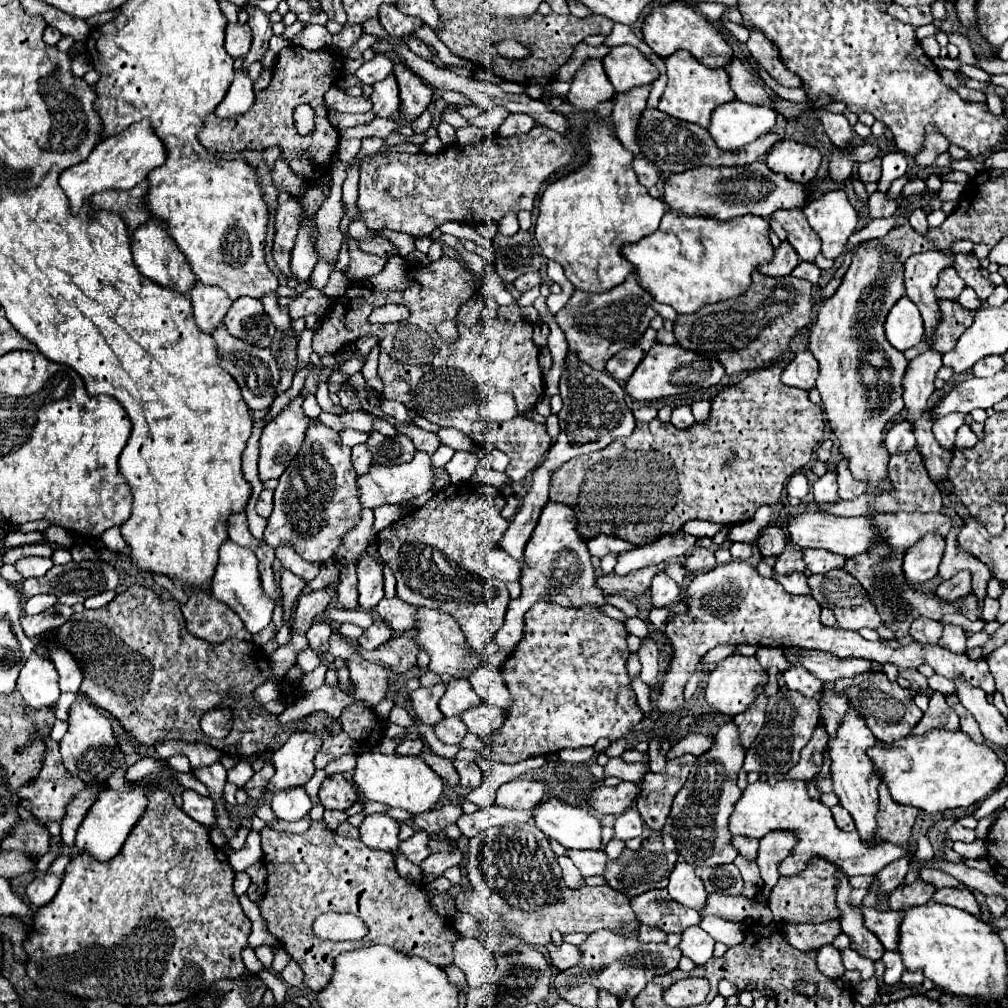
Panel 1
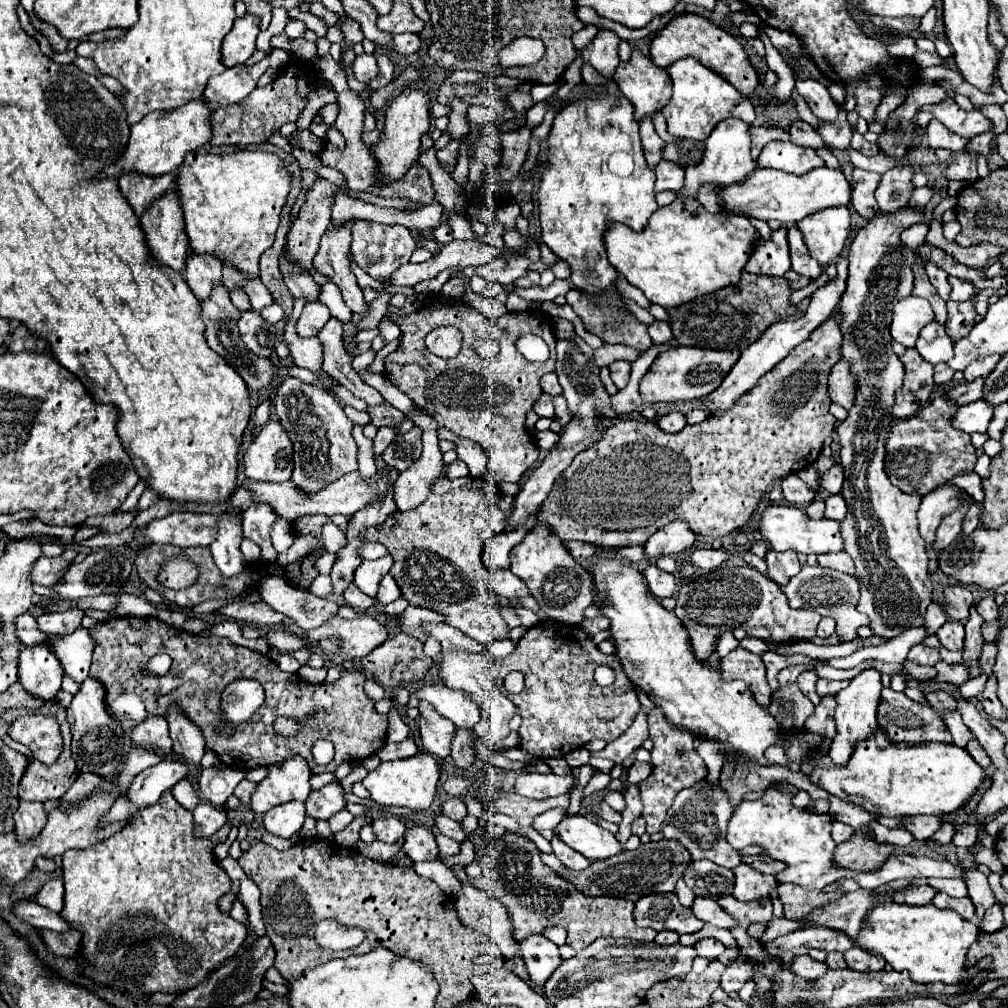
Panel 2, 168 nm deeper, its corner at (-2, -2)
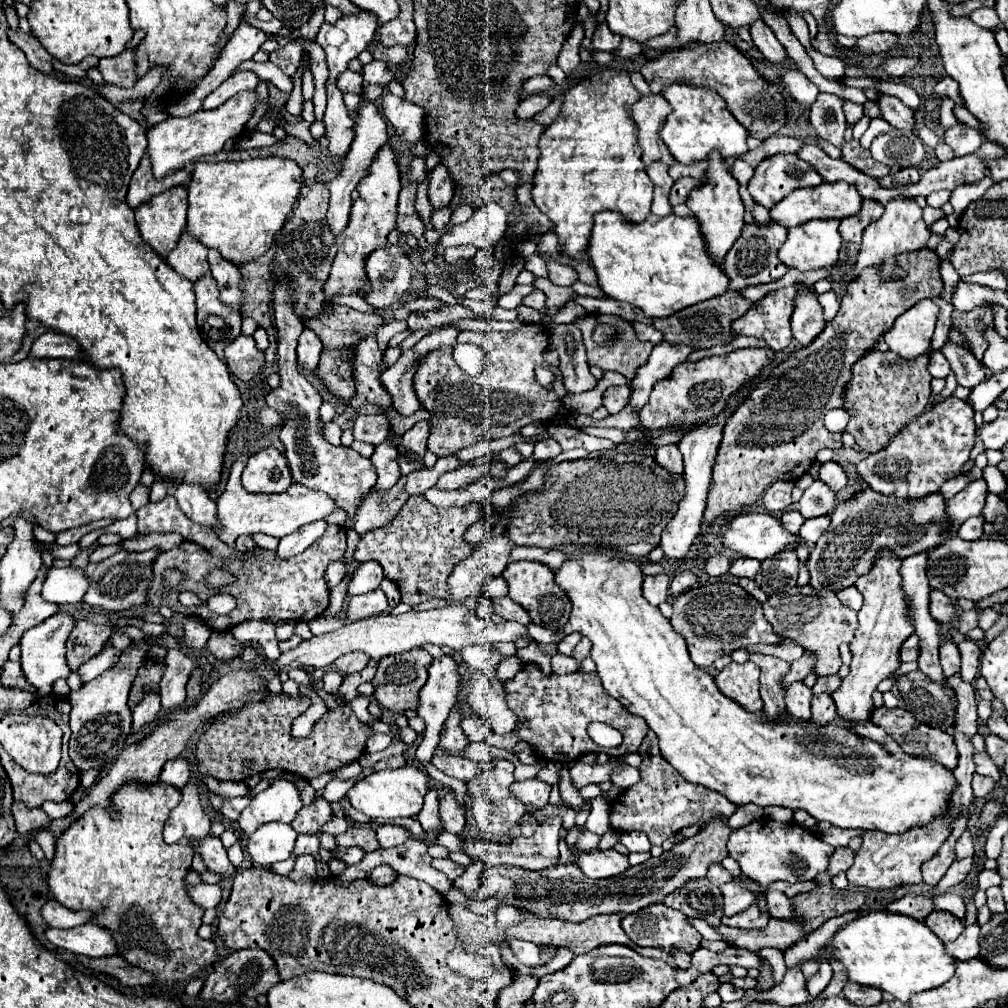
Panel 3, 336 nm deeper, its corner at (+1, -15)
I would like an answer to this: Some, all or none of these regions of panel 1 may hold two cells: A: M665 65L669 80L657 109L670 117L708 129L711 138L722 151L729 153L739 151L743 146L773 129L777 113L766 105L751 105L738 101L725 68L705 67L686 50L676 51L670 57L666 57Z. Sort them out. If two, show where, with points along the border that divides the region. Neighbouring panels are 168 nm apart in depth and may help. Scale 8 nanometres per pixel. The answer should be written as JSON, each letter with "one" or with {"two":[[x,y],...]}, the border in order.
{"A":{"two":[[736,100],[717,106],[710,114],[708,128]]}}

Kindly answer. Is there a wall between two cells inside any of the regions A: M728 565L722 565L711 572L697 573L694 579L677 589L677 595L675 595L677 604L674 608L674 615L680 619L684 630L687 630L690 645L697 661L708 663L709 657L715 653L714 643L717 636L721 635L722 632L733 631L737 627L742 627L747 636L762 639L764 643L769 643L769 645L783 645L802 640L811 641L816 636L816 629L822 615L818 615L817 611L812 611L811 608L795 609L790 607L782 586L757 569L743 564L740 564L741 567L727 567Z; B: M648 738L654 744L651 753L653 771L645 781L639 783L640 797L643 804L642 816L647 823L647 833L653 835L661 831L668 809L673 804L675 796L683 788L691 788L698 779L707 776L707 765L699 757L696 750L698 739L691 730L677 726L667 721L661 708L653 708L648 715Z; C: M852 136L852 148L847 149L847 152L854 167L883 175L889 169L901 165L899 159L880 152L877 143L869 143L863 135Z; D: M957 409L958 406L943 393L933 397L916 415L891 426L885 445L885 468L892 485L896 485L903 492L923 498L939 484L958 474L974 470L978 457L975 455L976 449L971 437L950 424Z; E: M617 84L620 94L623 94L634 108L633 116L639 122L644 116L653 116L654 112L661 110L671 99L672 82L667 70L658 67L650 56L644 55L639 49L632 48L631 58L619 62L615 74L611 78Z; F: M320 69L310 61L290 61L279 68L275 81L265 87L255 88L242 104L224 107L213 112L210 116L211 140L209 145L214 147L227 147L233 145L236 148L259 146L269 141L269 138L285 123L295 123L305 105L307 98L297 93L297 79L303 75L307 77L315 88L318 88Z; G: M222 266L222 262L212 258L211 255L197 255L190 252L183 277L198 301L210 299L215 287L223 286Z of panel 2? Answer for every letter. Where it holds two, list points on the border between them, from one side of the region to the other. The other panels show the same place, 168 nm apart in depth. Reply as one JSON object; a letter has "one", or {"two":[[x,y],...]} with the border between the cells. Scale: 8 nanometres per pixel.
{"A":"one","B":"one","C":{"two":[[852,148],[866,155],[880,152]]},"D":"one","E":"one","F":"one","G":"one"}

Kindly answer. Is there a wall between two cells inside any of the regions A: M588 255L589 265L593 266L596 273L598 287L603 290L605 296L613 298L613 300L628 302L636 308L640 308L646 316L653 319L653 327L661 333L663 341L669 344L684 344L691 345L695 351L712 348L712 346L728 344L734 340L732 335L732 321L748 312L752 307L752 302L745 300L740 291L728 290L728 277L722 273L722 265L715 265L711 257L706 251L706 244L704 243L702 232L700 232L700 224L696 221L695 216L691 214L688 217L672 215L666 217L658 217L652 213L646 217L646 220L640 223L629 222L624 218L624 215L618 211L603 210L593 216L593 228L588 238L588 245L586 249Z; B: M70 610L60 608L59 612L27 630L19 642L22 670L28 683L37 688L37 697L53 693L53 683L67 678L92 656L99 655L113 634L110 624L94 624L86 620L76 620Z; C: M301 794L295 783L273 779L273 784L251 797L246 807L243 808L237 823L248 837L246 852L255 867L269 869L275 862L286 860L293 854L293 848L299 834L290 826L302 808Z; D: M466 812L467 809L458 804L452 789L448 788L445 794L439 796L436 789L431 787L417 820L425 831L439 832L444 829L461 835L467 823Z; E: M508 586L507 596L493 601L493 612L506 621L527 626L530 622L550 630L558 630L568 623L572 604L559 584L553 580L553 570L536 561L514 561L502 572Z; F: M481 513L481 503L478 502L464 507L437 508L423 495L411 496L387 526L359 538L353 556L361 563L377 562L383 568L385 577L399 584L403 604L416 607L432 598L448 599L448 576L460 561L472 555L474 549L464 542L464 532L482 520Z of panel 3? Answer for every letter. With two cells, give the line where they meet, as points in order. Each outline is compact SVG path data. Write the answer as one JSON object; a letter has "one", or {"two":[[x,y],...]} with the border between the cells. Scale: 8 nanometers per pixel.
{"A":{"two":[[728,290],[714,297],[683,307],[666,317],[652,318]]},"B":{"two":[[77,620],[64,644],[65,660],[70,671]]},"C":{"two":[[289,824],[279,821],[263,823],[248,837]]},"D":{"two":[[439,796],[438,814],[441,819],[442,828]]},"E":{"two":[[507,596],[529,615],[531,621]]},"F":"one"}

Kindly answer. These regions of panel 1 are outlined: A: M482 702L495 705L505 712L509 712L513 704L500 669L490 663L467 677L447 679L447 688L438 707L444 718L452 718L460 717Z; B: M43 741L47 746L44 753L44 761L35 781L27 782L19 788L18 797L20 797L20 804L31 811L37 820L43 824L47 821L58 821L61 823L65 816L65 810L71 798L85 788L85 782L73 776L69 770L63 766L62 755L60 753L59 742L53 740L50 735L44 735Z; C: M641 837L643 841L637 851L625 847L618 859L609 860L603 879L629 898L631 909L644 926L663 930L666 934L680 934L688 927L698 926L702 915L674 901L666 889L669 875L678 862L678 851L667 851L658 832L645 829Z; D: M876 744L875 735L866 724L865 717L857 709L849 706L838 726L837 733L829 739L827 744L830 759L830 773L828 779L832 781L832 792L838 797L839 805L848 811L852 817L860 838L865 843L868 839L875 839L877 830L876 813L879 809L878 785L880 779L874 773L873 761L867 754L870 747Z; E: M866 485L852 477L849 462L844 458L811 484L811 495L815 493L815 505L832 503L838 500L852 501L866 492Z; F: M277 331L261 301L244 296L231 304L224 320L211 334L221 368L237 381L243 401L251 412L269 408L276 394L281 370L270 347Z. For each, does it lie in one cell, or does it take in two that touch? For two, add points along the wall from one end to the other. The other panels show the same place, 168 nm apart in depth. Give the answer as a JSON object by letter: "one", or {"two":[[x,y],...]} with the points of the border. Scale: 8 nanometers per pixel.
{"A":{"two":[[467,677],[470,686],[480,696],[482,701]]},"B":"one","C":{"two":[[665,888],[652,888],[637,894],[630,900]]},"D":"one","E":{"two":[[834,468],[837,476],[837,496],[840,499]]},"F":{"two":[[224,320],[225,327],[235,336],[255,346],[269,348]]}}

